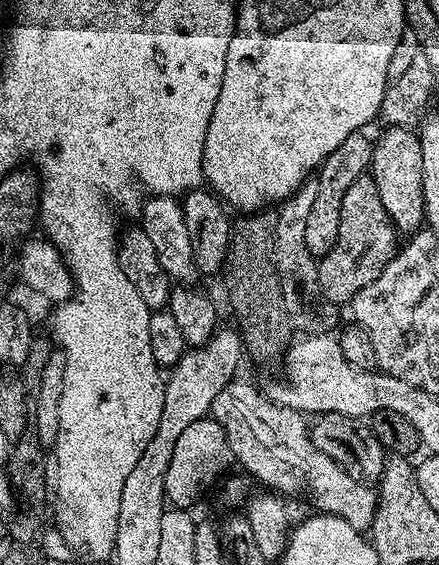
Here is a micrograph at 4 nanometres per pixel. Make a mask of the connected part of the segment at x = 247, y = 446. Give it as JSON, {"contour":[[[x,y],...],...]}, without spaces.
{"contour":[[[234,380],[230,384],[226,384],[226,388],[222,388],[222,392],[218,392],[218,396],[214,396],[214,404],[210,411],[211,417],[225,429],[235,461],[239,464],[241,462],[249,470],[247,473],[253,479],[256,477],[265,482],[268,485],[265,487],[269,491],[279,492],[284,496],[293,494],[296,498],[305,498],[313,506],[311,508],[313,511],[321,514],[333,514],[346,520],[346,524],[350,524],[350,528],[361,532],[367,531],[376,516],[377,491],[371,485],[361,482],[355,474],[345,470],[334,460],[330,460],[330,456],[326,456],[312,443],[309,423],[299,410],[291,410],[276,402],[271,402],[267,393],[260,391],[259,394],[250,383],[240,381]]]}

